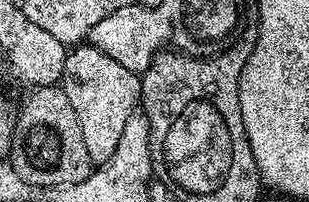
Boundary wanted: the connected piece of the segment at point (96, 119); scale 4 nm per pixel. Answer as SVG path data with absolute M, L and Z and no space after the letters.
M83 42L67 53L61 87L73 106L73 114L77 114L77 122L81 122L81 138L85 138L85 150L89 150L92 165L109 162L113 150L117 150L117 142L121 142L125 122L140 107L143 95L140 73L125 70L121 62Z

